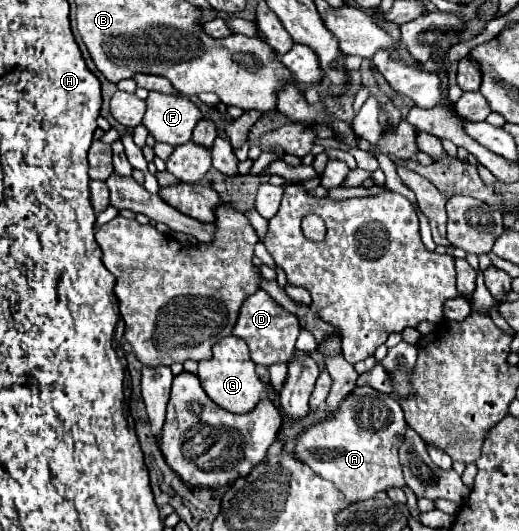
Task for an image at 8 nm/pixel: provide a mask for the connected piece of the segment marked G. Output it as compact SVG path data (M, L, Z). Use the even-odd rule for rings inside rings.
M229 335L227 339L221 339L219 343L215 343L213 347L213 357L207 361L199 363L199 371L197 371L201 385L205 389L205 393L221 407L225 407L227 411L233 413L247 413L251 411L263 393L263 381L259 379L259 375L255 373L255 363L249 357L249 347L243 339L237 339L235 335Z

